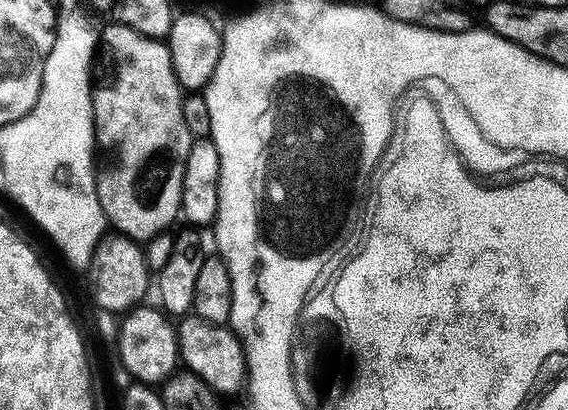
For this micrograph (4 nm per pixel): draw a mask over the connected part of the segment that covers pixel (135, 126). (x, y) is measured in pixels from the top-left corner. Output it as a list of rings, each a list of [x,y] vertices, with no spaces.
[[[108,24],[98,34],[102,58],[108,61],[112,75],[105,86],[97,85],[92,91],[92,119],[96,129],[99,159],[96,172],[96,191],[102,204],[107,225],[117,234],[125,234],[141,244],[149,238],[165,233],[181,213],[182,180],[186,168],[186,156],[194,141],[183,116],[185,95],[175,76],[167,41],[142,36],[134,28]]]

